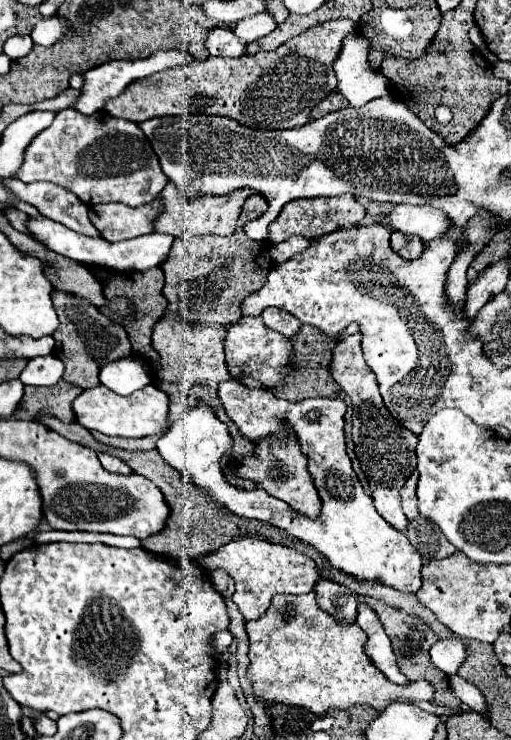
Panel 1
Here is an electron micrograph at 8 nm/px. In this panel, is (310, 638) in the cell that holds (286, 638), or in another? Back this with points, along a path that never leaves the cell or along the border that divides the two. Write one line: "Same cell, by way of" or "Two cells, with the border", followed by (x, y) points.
Same cell, by way of (297, 632)

